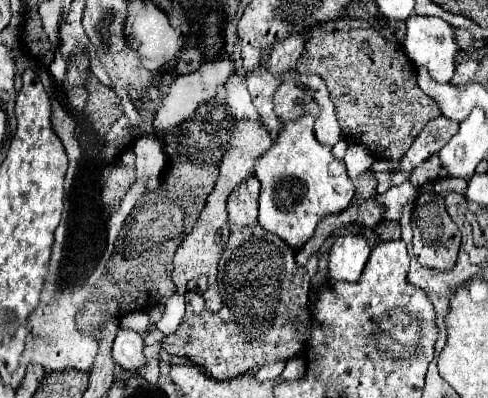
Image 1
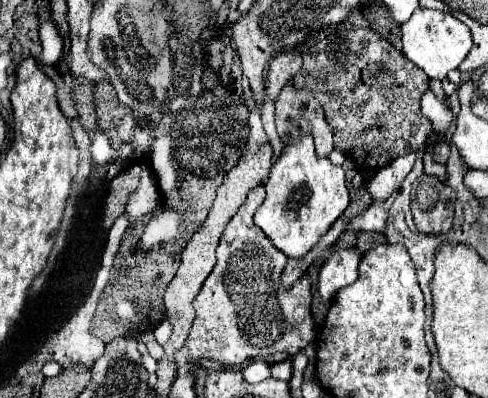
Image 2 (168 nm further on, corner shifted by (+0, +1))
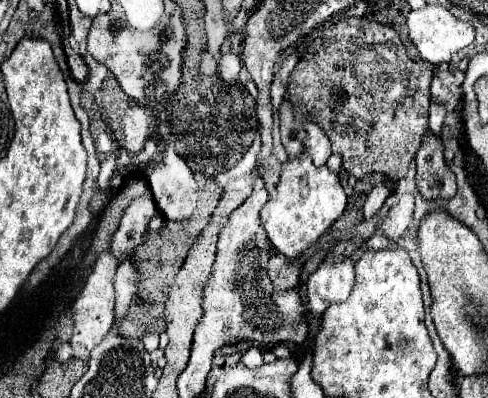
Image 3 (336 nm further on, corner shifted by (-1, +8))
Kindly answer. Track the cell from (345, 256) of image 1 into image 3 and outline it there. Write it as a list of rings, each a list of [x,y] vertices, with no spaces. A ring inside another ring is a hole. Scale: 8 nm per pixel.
[[[350,258],[336,264],[320,264],[320,268],[308,278],[308,310],[314,316],[322,316],[330,304],[344,302],[350,296],[352,286],[354,262]]]

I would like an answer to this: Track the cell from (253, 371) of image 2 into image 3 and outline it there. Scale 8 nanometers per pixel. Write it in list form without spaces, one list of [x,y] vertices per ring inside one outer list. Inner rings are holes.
[[[248,348],[246,354],[242,356],[242,364],[244,364],[246,368],[258,368],[258,366],[262,366],[264,360],[262,360],[260,348]]]

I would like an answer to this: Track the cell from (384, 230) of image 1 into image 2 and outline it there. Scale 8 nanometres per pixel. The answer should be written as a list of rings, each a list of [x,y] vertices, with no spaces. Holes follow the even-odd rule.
[[[359,233],[355,247],[357,247],[361,253],[365,253],[365,251],[369,251],[369,249],[375,245],[377,237],[379,237],[377,233]]]

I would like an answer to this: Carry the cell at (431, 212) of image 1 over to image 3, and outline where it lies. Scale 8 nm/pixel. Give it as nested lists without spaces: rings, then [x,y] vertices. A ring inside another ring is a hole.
[[[426,132],[422,138],[422,146],[416,152],[416,184],[424,198],[450,198],[456,194],[456,176],[448,168],[442,150],[444,146],[440,136]]]

